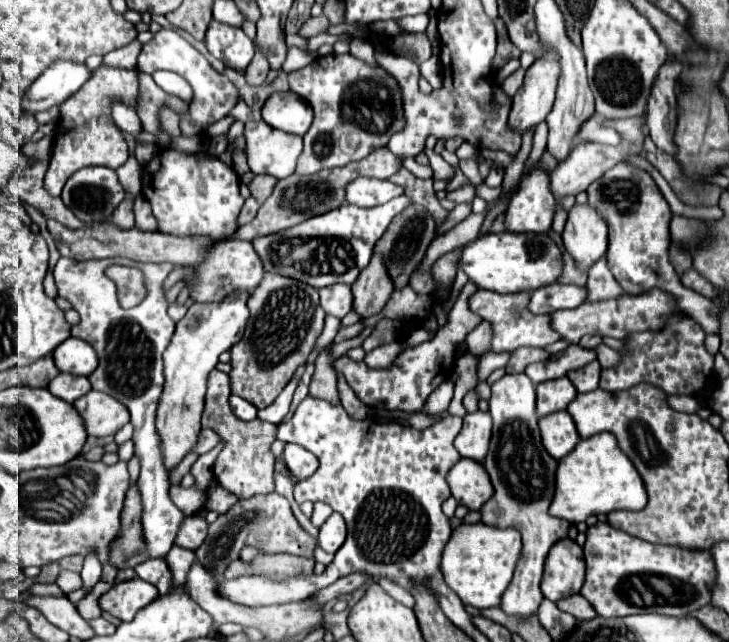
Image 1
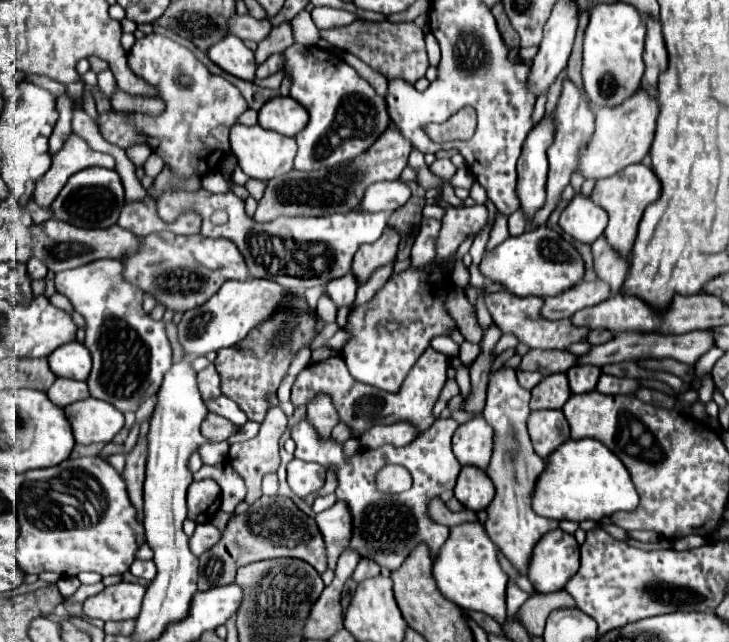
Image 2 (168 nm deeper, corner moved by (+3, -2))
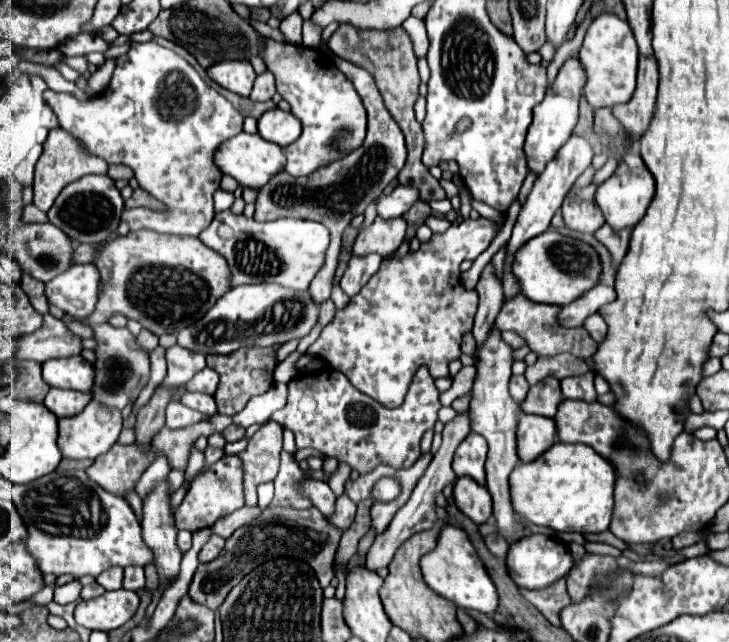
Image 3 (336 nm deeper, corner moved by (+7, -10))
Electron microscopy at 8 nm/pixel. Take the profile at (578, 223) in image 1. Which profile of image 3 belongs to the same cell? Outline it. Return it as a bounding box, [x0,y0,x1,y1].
[562,184,604,234]

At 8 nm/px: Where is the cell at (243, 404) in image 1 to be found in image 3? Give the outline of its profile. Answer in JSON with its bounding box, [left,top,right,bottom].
[180,392,216,416]

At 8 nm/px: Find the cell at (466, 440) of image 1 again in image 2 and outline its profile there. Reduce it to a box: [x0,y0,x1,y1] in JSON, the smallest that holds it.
[452,416,492,470]

